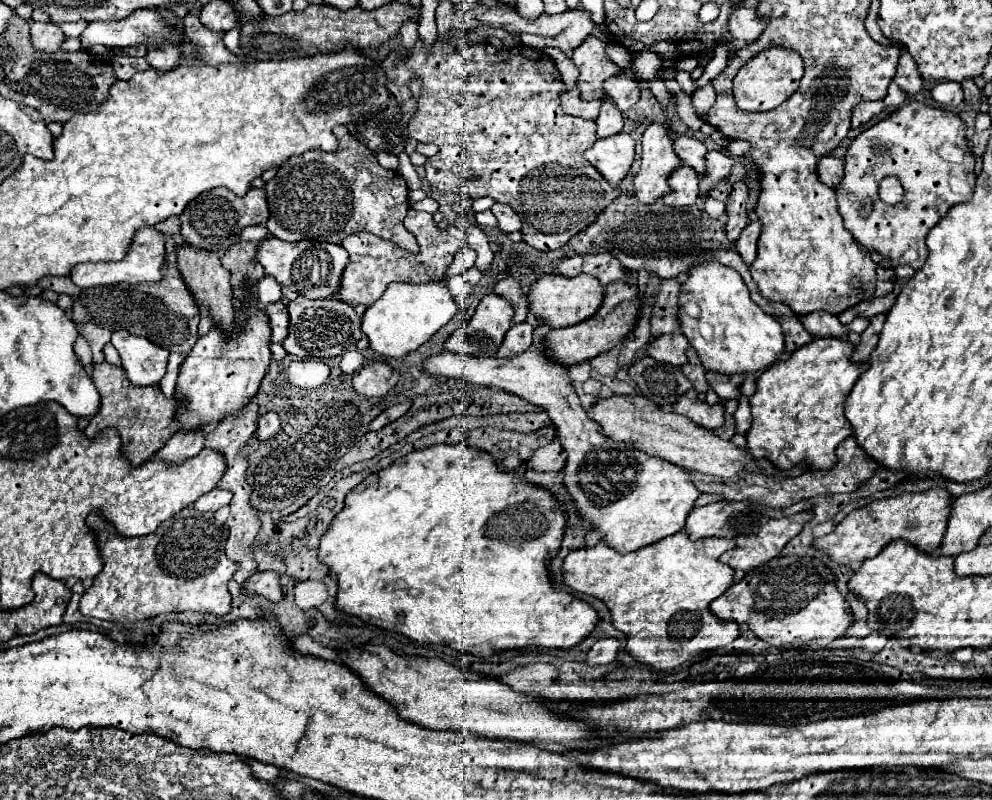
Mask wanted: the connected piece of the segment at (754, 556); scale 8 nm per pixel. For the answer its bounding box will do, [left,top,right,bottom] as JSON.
[684,501,812,571]

